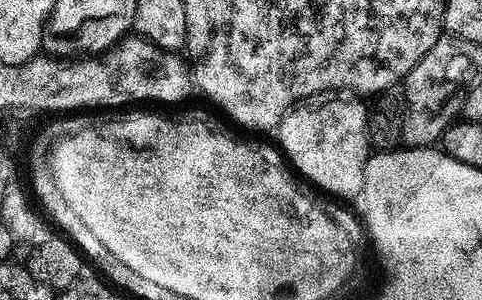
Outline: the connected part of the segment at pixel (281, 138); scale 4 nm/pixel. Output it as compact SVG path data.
M330 101L315 109L295 107L278 124L276 136L288 160L302 177L334 197L357 198L364 187L364 167L372 155L368 113L354 101Z

